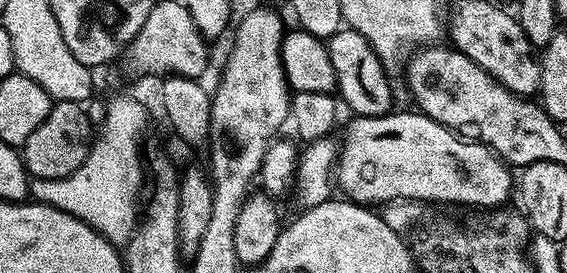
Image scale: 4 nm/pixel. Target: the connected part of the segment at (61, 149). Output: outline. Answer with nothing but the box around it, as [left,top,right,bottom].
[22,102,94,179]

